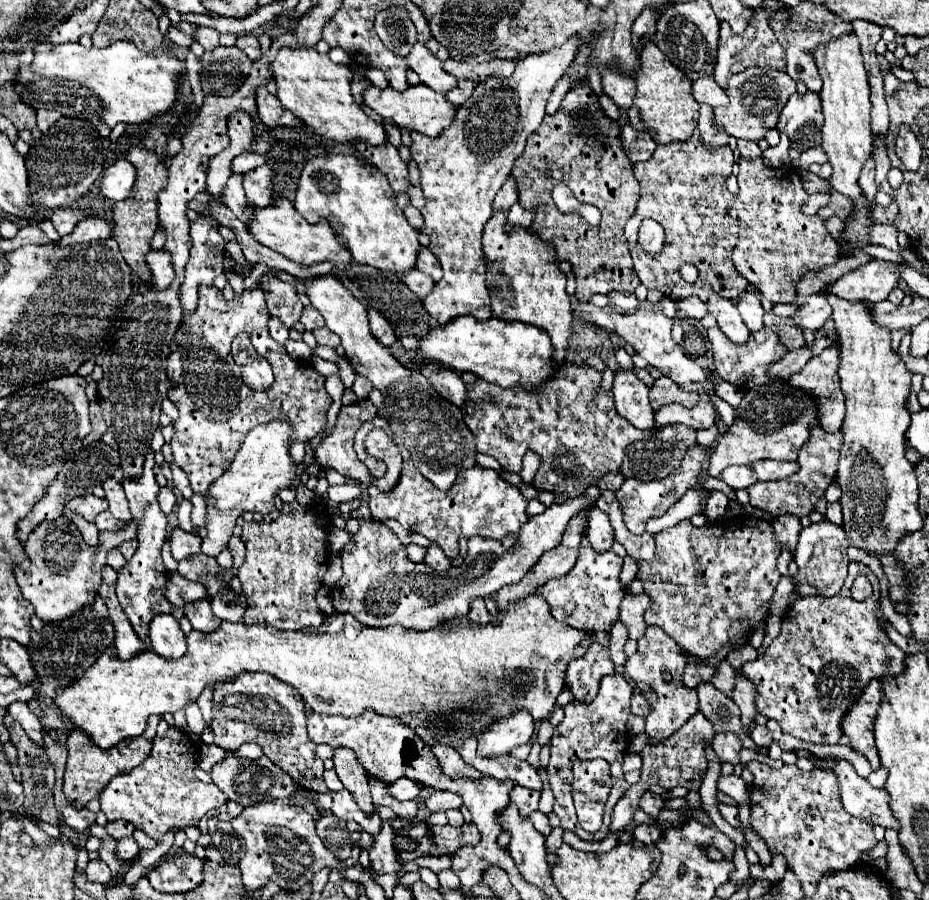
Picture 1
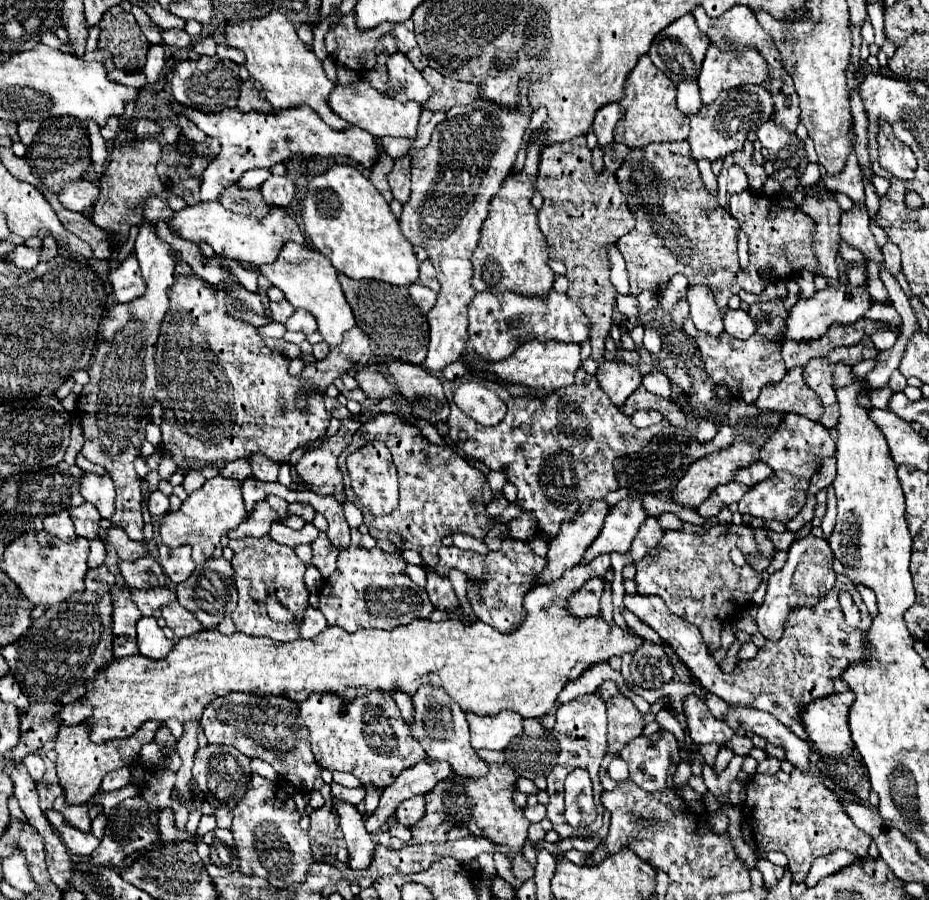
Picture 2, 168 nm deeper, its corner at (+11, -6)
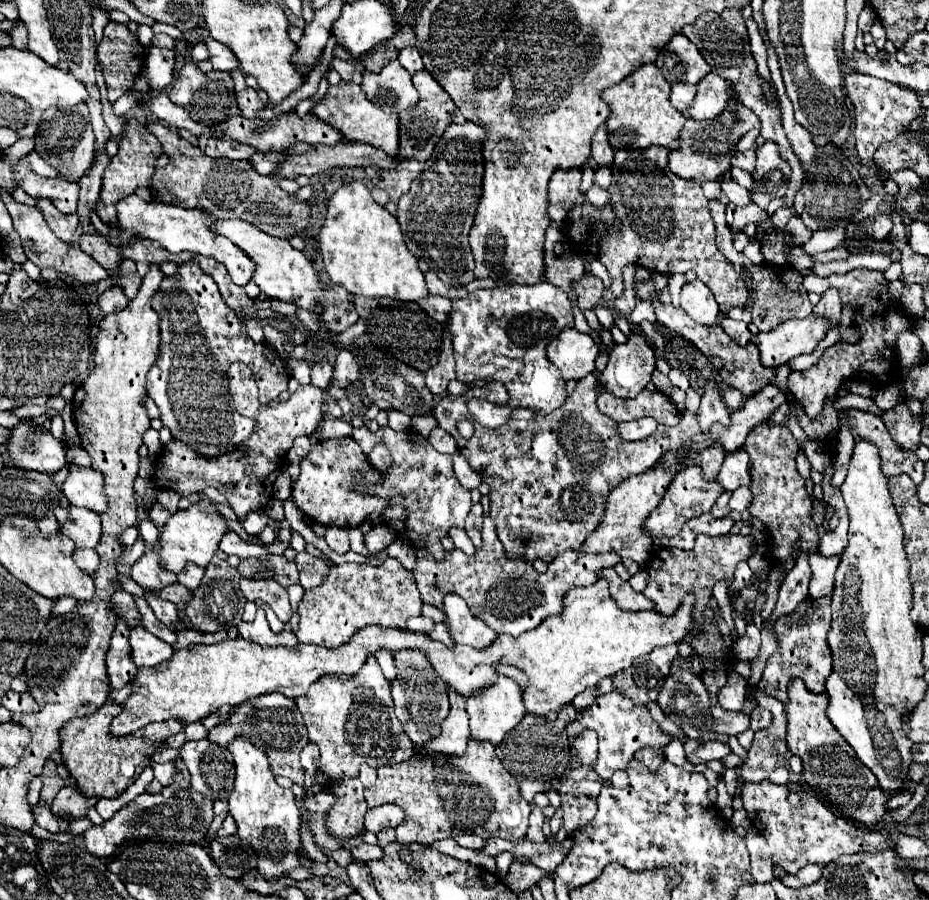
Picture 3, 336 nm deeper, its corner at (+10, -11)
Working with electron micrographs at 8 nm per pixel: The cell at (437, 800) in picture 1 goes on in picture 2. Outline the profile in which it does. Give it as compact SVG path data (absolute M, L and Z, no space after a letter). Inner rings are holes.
M410 797L410 801L402 801L402 805L398 805L394 815L402 825L412 827L412 825L416 825L416 821L422 819L424 811L426 811L426 799L424 797Z

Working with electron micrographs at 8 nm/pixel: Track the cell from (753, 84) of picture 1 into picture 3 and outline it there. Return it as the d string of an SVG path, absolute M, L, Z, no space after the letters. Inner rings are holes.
M739 104L737 116L739 116L739 122L733 120L733 112L727 110L711 122L695 122L695 120L687 118L687 122L679 134L681 146L677 150L669 152L669 170L675 176L681 176L683 180L695 180L695 182L705 182L705 180L717 182L717 180L721 180L725 170L731 168L731 156L735 152L739 138L747 130L761 126L757 116L749 108L745 108L743 104Z

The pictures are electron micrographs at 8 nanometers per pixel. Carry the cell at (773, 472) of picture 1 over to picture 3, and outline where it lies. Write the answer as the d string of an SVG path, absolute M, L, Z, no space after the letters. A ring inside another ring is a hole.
M743 450L737 452L729 452L723 460L723 466L719 470L717 482L725 488L725 490L737 490L739 486L749 486L751 482L751 474L749 474L749 458Z

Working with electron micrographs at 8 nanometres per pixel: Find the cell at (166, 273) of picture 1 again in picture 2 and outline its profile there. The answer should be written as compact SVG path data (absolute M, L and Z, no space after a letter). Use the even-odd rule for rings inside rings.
M128 255L116 271L110 271L108 279L112 281L114 297L118 303L134 301L134 299L142 297L142 293L146 291L146 281L142 277L140 265L138 265L136 257L132 257L132 255Z

